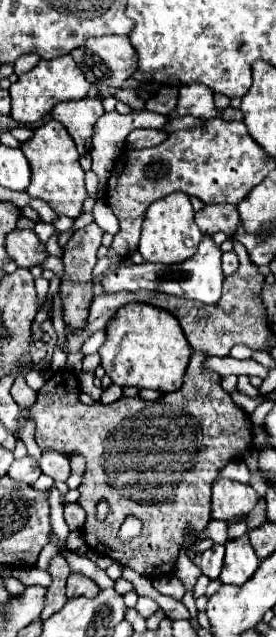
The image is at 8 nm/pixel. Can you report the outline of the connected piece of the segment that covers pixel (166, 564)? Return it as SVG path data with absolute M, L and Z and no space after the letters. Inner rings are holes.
M193 354L181 390L163 394L153 402L139 396L123 396L113 404L87 406L77 398L77 378L71 372L55 372L39 390L37 402L31 406L31 414L37 424L35 440L41 448L53 448L65 456L83 454L87 458L87 470L83 484L79 486L79 504L87 512L87 522L83 526L83 538L87 546L97 554L109 556L147 578L157 578L175 570L185 528L193 526L195 530L203 530L209 524L211 482L227 462L241 458L249 448L253 448L249 416L239 406L235 406L231 396L221 388L221 376L213 370L201 368L201 362L203 354ZM161 486L173 486L175 494L151 494ZM101 500L109 502L109 514L105 520L99 520L95 510ZM127 516L137 516L143 524L143 532L139 538L123 542L117 538L117 532Z

